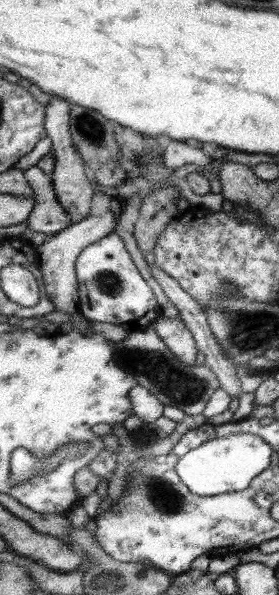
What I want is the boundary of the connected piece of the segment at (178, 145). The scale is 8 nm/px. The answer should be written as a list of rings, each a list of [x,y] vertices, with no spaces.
[[[171,140],[163,154],[163,165],[169,169],[185,166],[185,164],[195,164],[205,170],[213,160],[203,152],[201,145],[181,140]]]

